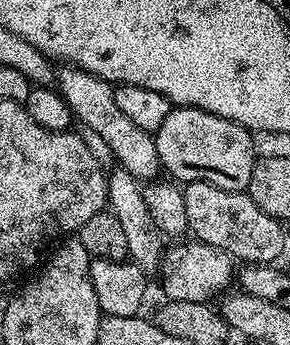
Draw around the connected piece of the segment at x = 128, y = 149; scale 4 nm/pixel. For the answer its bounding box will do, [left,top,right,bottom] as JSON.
[56,66,162,182]

